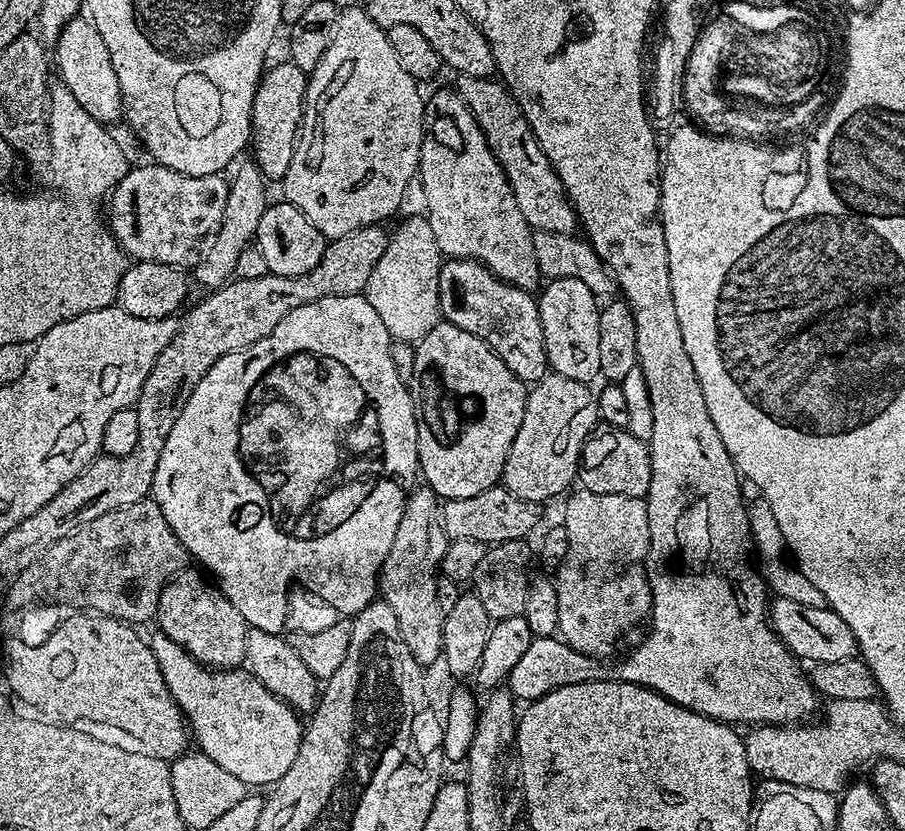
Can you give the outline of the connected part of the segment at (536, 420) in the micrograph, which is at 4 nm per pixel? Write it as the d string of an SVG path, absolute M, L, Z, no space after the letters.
M553 372L531 387L522 426L518 426L514 446L506 454L503 487L531 504L543 505L544 500L563 497L573 487L571 484L577 483L580 452L600 420L600 402L590 389L588 384Z

